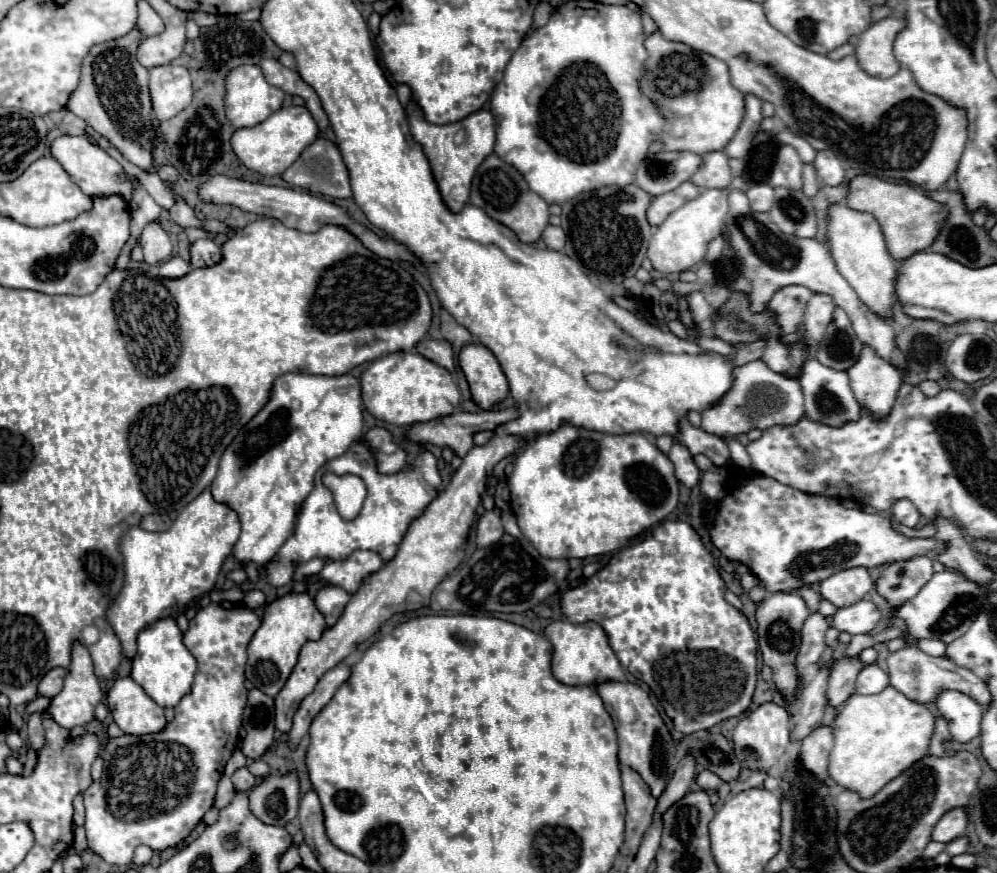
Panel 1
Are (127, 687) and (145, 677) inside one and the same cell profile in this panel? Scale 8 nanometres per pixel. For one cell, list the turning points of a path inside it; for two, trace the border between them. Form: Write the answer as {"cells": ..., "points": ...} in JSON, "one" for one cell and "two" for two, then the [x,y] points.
{"cells":"two","points":[[130,677],[145,690],[147,696],[150,696],[164,709]]}

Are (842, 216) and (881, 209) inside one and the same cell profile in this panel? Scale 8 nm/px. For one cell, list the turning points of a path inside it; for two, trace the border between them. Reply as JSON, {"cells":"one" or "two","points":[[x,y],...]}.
{"cells":"two","points":[[845,202],[851,210],[866,212],[875,217],[885,237],[887,250],[895,260]]}

